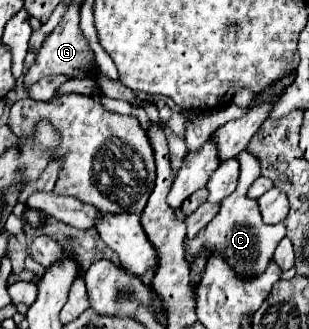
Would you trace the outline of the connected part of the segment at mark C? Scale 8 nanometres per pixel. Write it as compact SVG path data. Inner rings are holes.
M243 149L237 155L237 161L241 165L239 185L221 203L221 209L215 215L215 219L205 229L201 229L197 233L197 239L187 241L187 261L191 261L195 255L199 255L203 245L209 245L211 251L221 251L225 255L225 259L229 263L233 263L233 269L237 269L237 273L257 275L257 273L261 273L261 269L265 269L267 261L273 257L273 251L275 251L277 243L285 237L285 225L283 223L265 225L261 221L261 213L259 213L257 201L247 195L247 191L253 185L253 181L261 175L261 161L253 153L249 153L247 149Z

